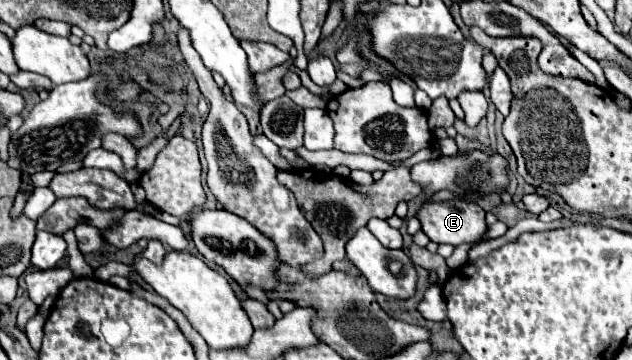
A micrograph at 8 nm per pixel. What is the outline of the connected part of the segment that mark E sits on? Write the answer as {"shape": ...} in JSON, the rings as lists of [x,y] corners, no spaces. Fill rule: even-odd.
{"shape":[[[461,199],[429,203],[425,201],[417,211],[427,237],[435,243],[463,245],[477,243],[487,233],[485,211],[475,203],[465,203]]]}

